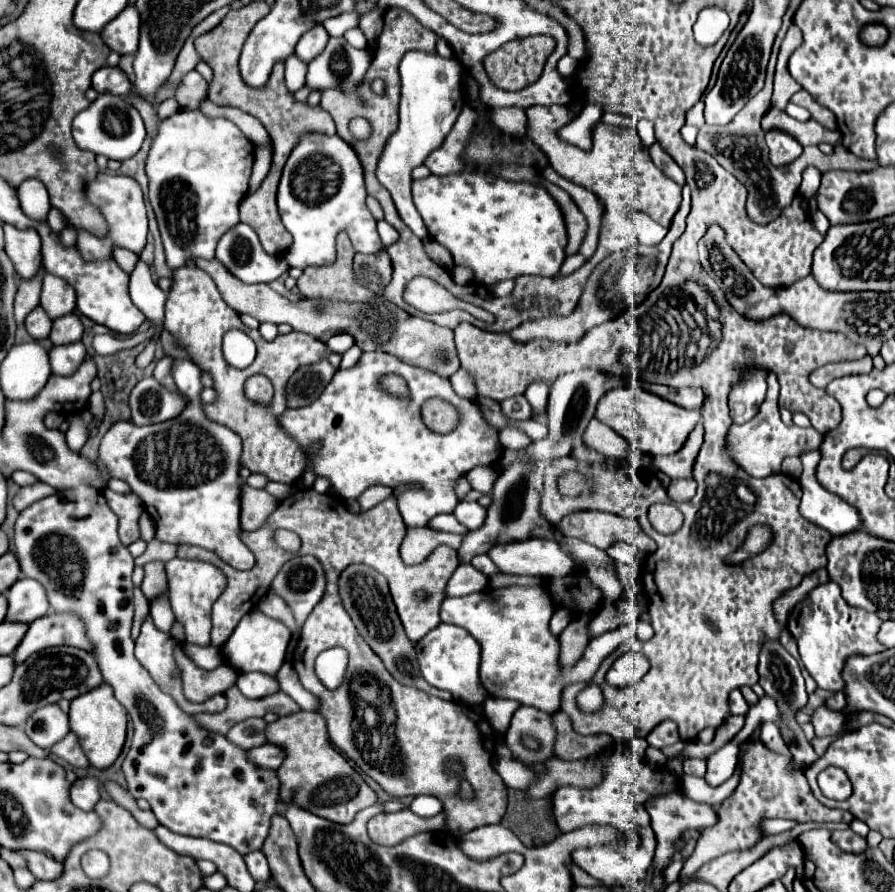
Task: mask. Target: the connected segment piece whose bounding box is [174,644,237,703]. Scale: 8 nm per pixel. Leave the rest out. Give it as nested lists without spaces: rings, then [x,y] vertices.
[[[179,644],[174,649],[177,668],[183,679],[183,693],[193,703],[203,703],[213,695],[225,693],[237,679],[237,673],[229,667],[217,667],[213,671],[203,671],[181,651]]]

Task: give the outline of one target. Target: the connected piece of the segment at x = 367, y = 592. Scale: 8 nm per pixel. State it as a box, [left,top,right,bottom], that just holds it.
[339,565,453,701]

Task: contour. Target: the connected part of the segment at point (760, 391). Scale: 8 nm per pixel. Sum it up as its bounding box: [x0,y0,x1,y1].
[729,369,767,423]

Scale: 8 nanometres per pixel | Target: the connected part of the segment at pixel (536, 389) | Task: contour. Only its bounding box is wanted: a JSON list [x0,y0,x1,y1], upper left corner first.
[525,383,549,419]

